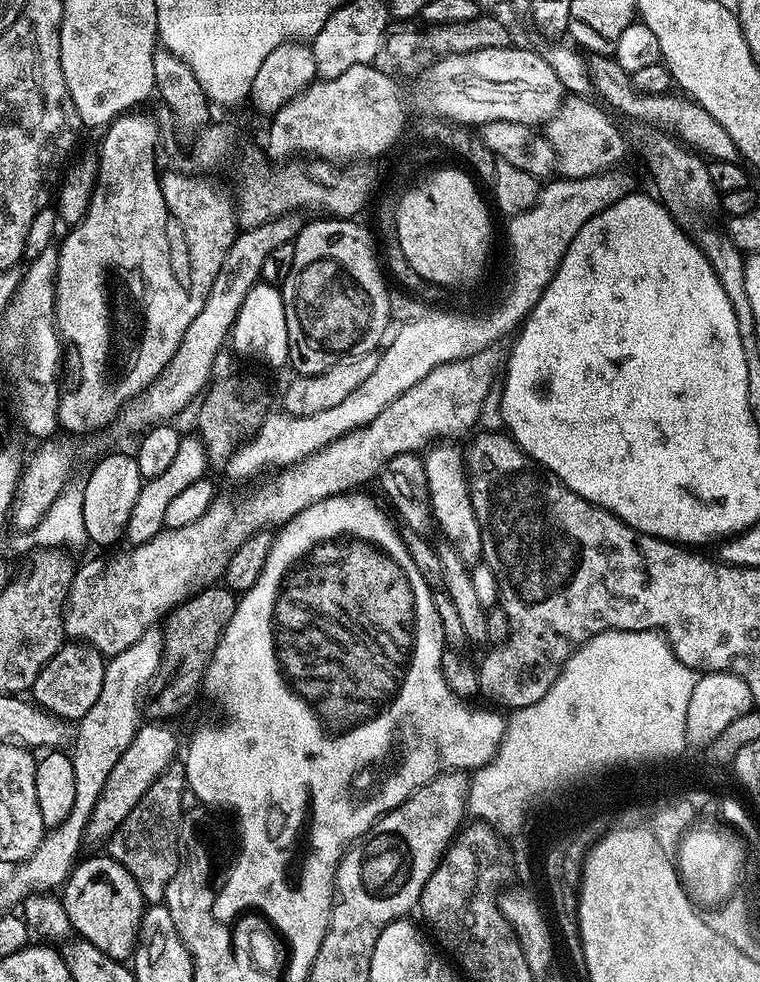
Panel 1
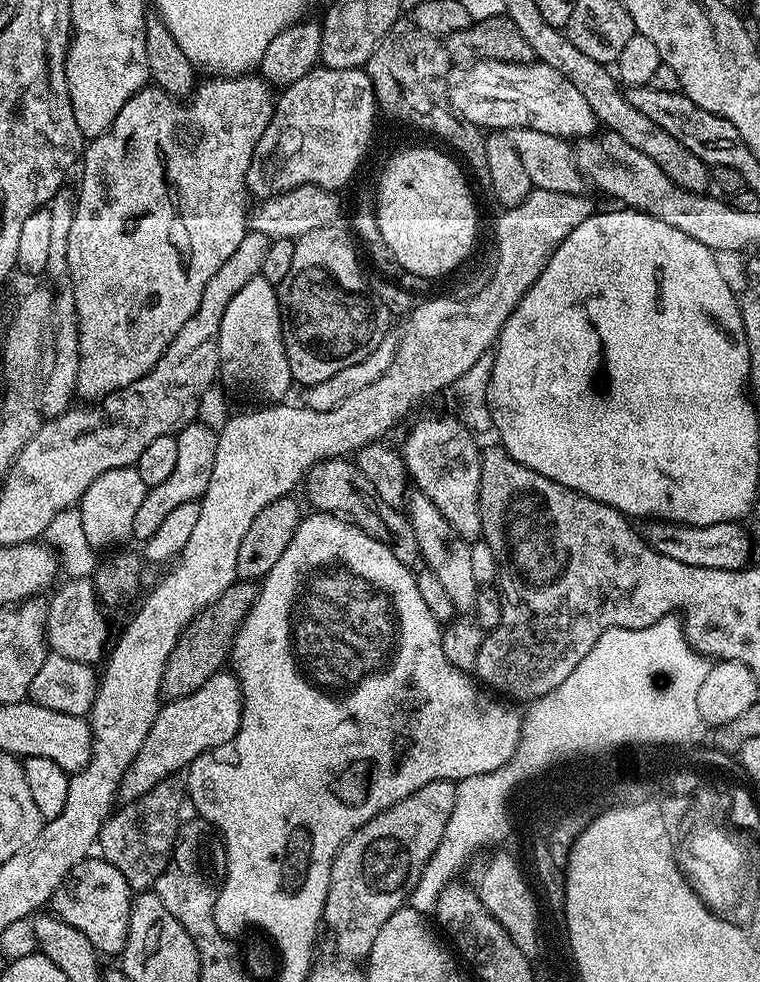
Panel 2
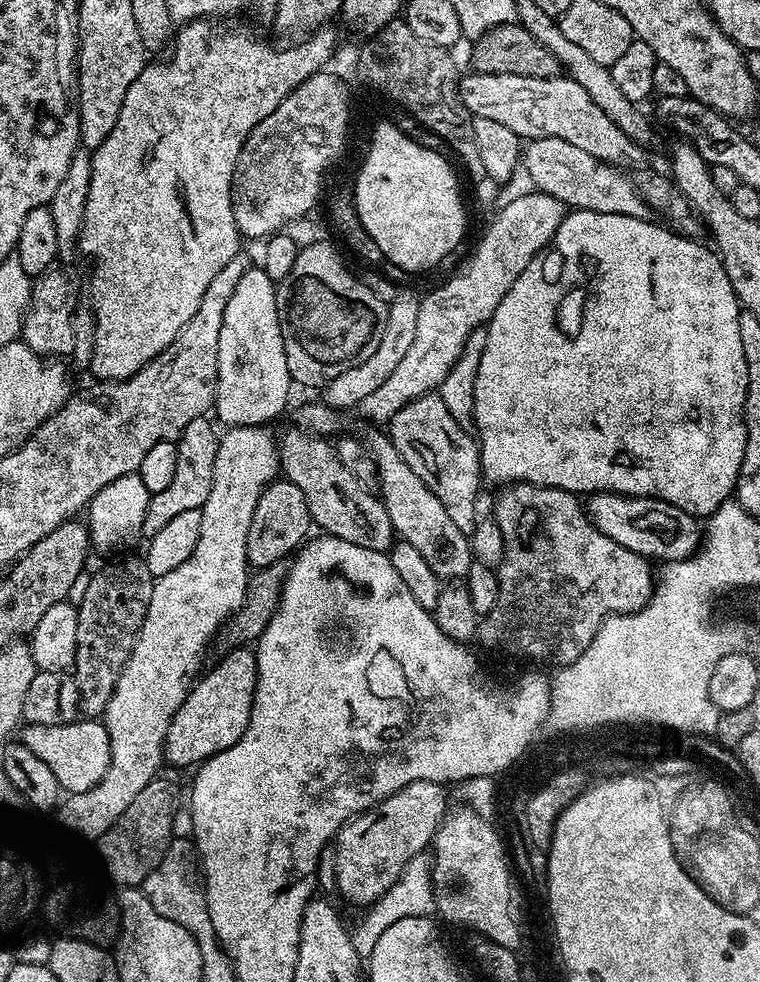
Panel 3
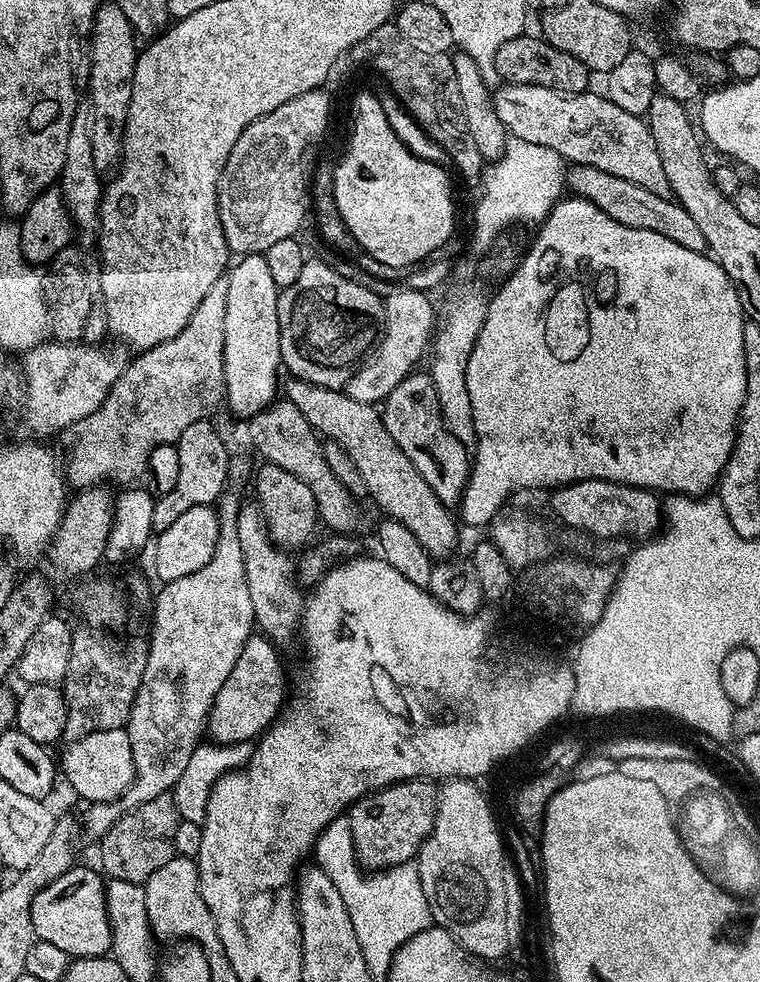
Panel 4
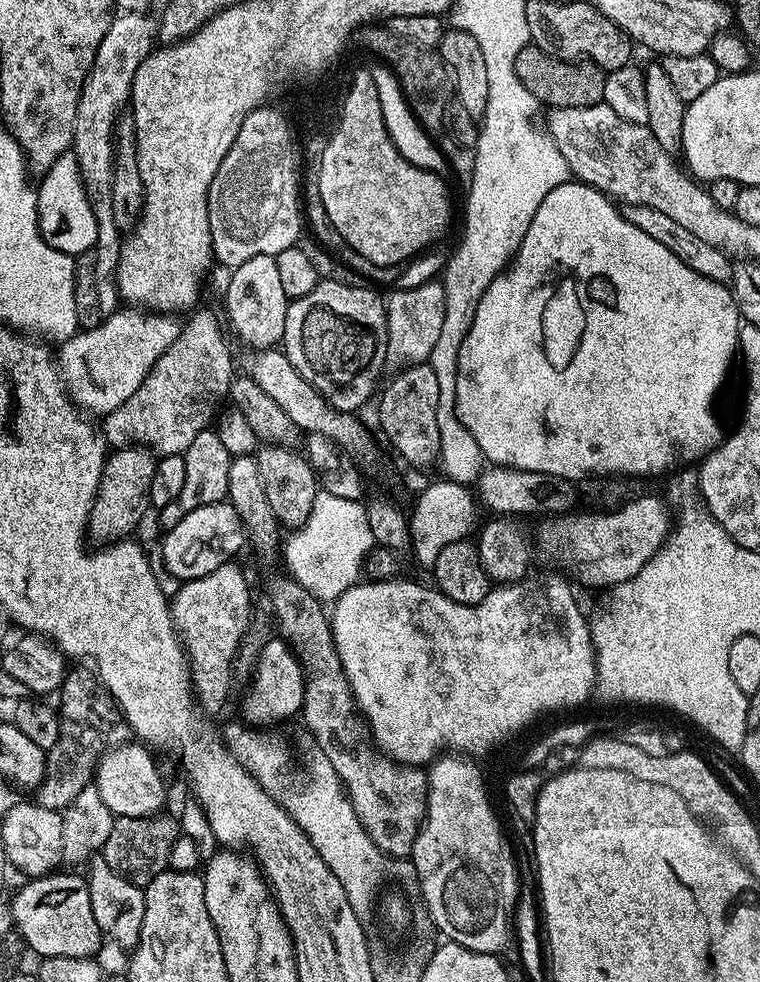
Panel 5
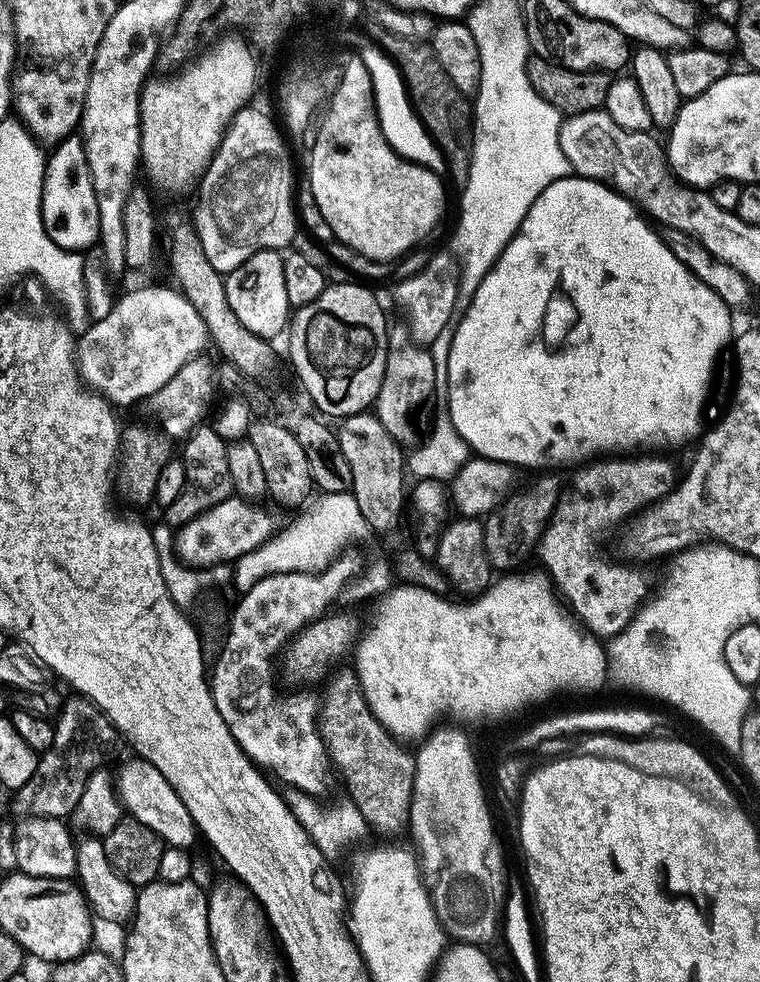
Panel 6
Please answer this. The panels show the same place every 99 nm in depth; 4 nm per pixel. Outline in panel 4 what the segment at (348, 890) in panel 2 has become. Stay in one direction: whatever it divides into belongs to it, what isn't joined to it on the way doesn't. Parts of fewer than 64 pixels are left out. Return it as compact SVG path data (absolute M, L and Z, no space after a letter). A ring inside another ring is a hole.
M428 778L401 780L398 784L363 796L352 805L347 822L352 831L352 848L361 868L394 868L419 857L420 847L436 825L438 788L432 784L435 783Z

